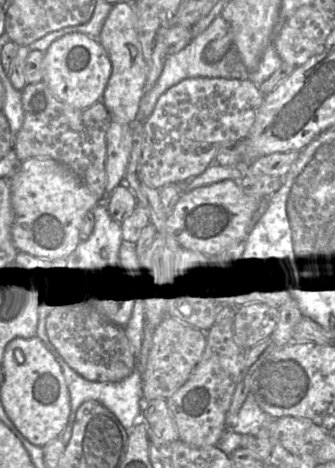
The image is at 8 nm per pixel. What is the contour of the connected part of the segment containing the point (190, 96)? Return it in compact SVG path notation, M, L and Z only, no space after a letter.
M187 78L169 88L143 123L144 140L138 170L146 186L161 189L167 184L186 182L203 173L215 163L214 158L220 148L246 138L263 98L258 85L241 79Z

